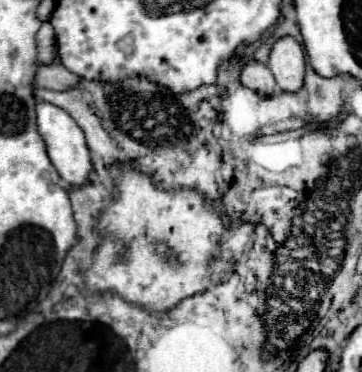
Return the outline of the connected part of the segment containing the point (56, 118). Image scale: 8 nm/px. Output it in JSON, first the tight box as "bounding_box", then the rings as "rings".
{"bounding_box":[36,102,92,186],"rings":[[[38,102],[36,104],[36,124],[38,124],[38,134],[42,136],[48,156],[50,156],[54,168],[58,170],[60,178],[72,186],[86,184],[88,174],[92,170],[92,160],[90,160],[88,146],[84,142],[84,134],[80,130],[80,126],[72,120],[72,116],[50,102]]]}

